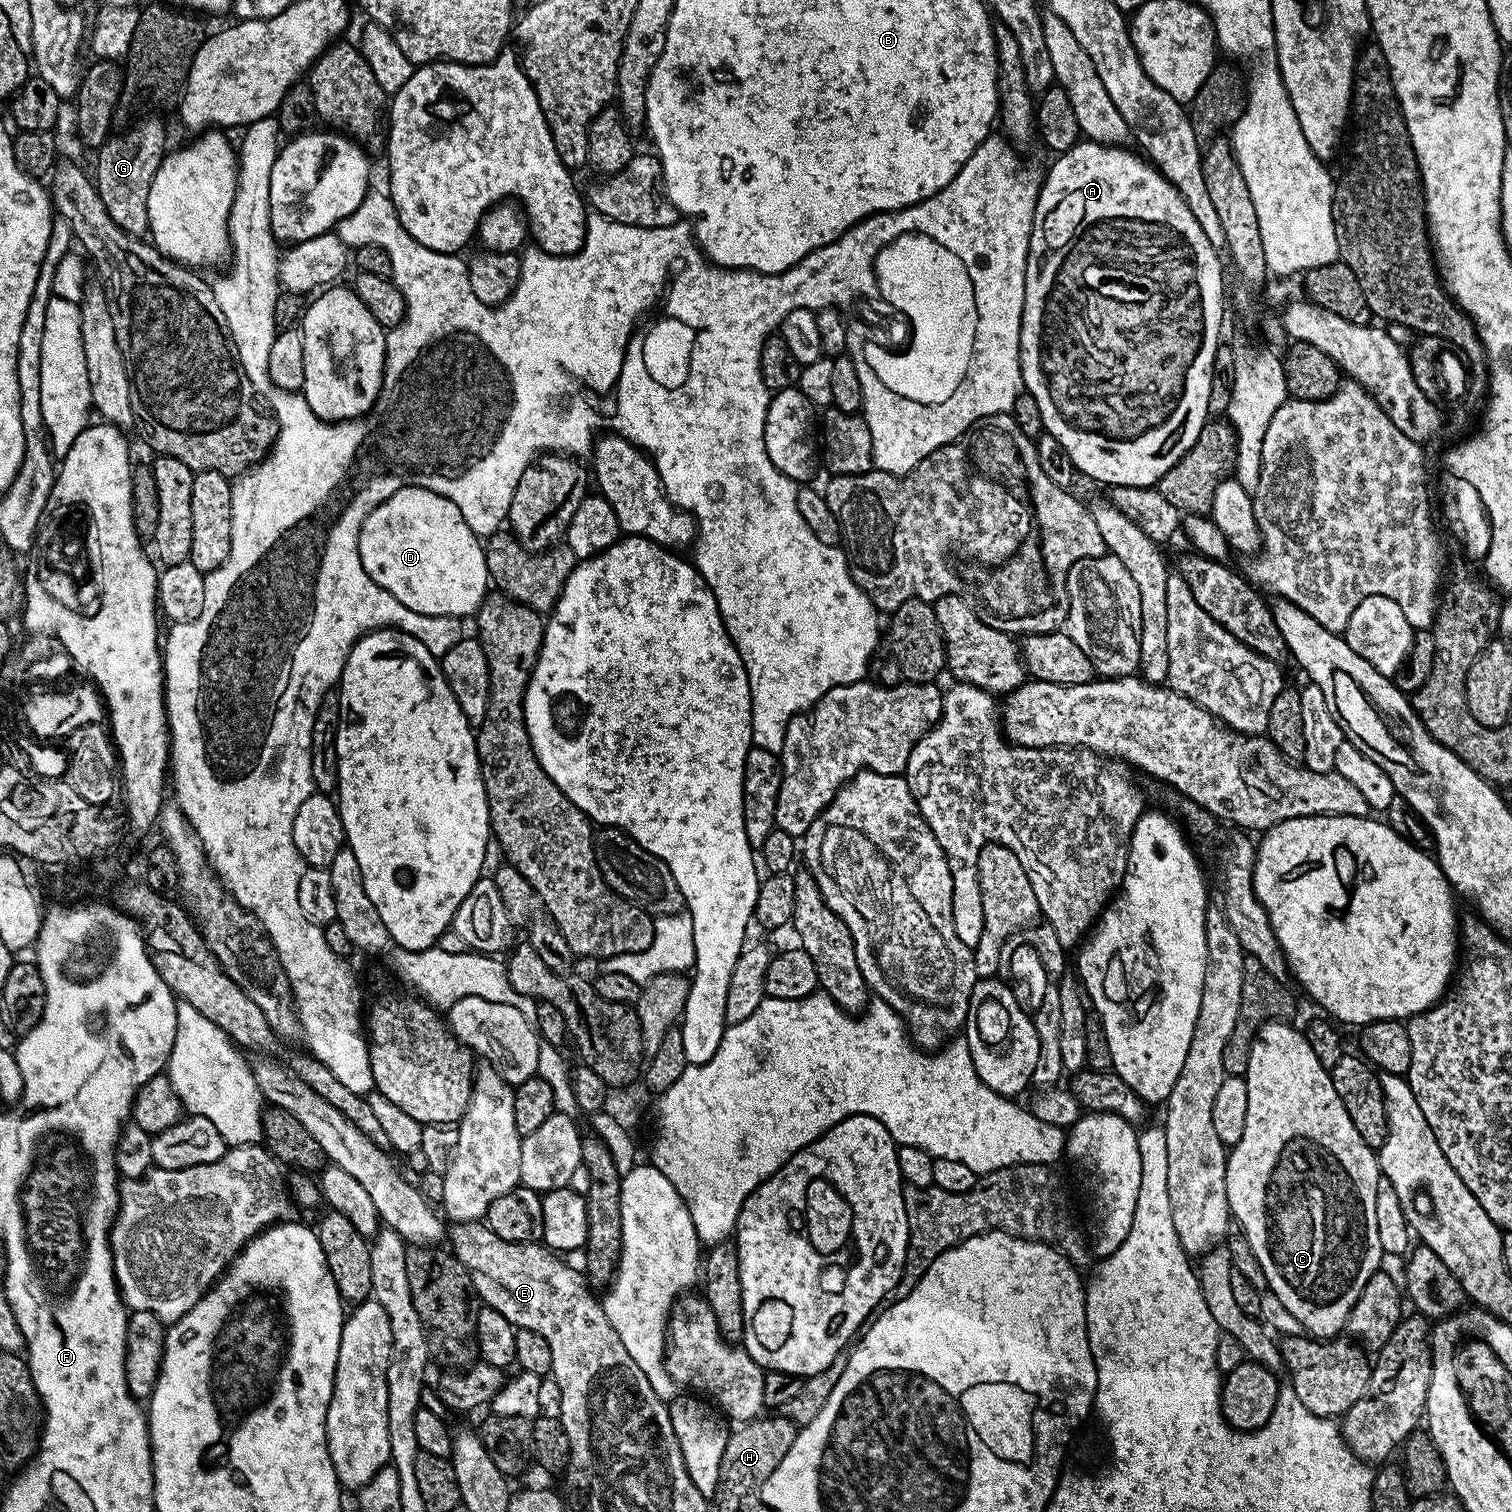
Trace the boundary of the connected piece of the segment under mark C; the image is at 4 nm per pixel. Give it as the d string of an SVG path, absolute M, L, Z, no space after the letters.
M1269 1022L1260 1027L1260 1031L1252 1040L1252 1049L1250 1050L1250 1066L1245 1074L1244 1081L1246 1082L1246 1130L1242 1132L1242 1138L1228 1152L1228 1165L1226 1166L1226 1198L1231 1215L1238 1223L1239 1231L1243 1232L1244 1236L1250 1242L1250 1246L1254 1250L1254 1255L1258 1257L1258 1262L1262 1262L1262 1270L1266 1270L1266 1282L1268 1283L1268 1292L1278 1298L1278 1302L1282 1302L1282 1306L1286 1306L1286 1310L1290 1310L1290 1314L1294 1314L1294 1318L1298 1318L1298 1322L1302 1322L1304 1332L1311 1334L1316 1338L1336 1338L1345 1331L1348 1323L1348 1315L1350 1310L1358 1302L1358 1298L1362 1294L1362 1290L1366 1286L1366 1282L1370 1282L1372 1275L1379 1269L1381 1250L1378 1242L1378 1218L1374 1214L1374 1202L1376 1201L1376 1191L1378 1190L1378 1182L1382 1179L1380 1175L1380 1162L1377 1153L1366 1142L1362 1142L1362 1134L1358 1134L1358 1130L1354 1130L1354 1122L1350 1122L1350 1114L1346 1114L1346 1106L1342 1106L1342 1098L1338 1098L1338 1090L1334 1090L1332 1085L1332 1077L1330 1072L1323 1068L1318 1062L1318 1057L1314 1054L1310 1042L1307 1040L1305 1033L1299 1028L1291 1028L1293 1025L1288 1022Z

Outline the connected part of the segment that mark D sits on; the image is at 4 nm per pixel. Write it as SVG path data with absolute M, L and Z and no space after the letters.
M409 482L390 494L386 502L373 508L372 513L364 519L358 538L358 554L372 581L398 598L398 602L402 602L410 610L427 616L471 617L484 601L484 587L490 584L486 548L481 537L475 536L470 530L458 506L450 502L450 498L431 492L429 488L422 488L415 482Z

